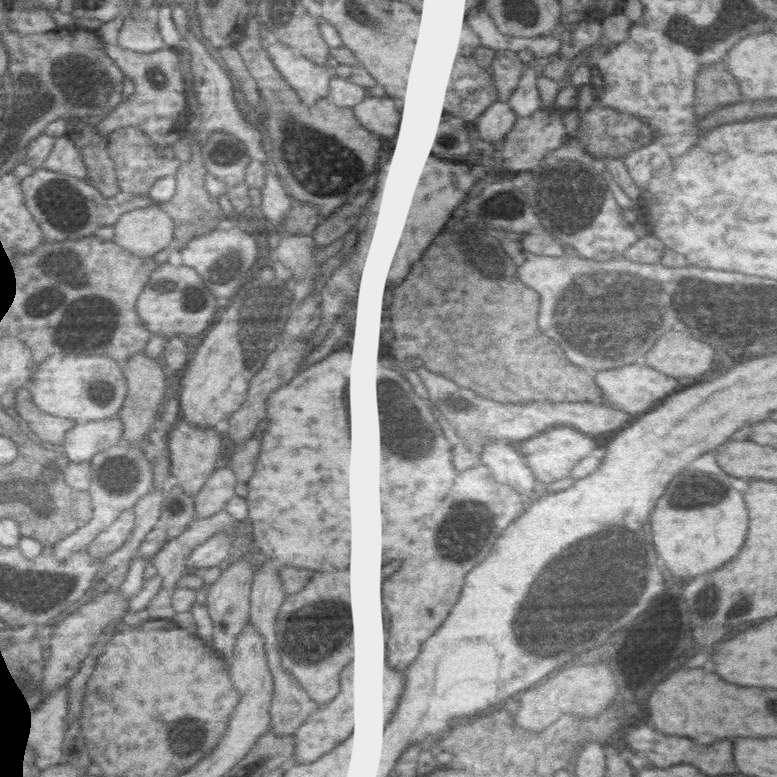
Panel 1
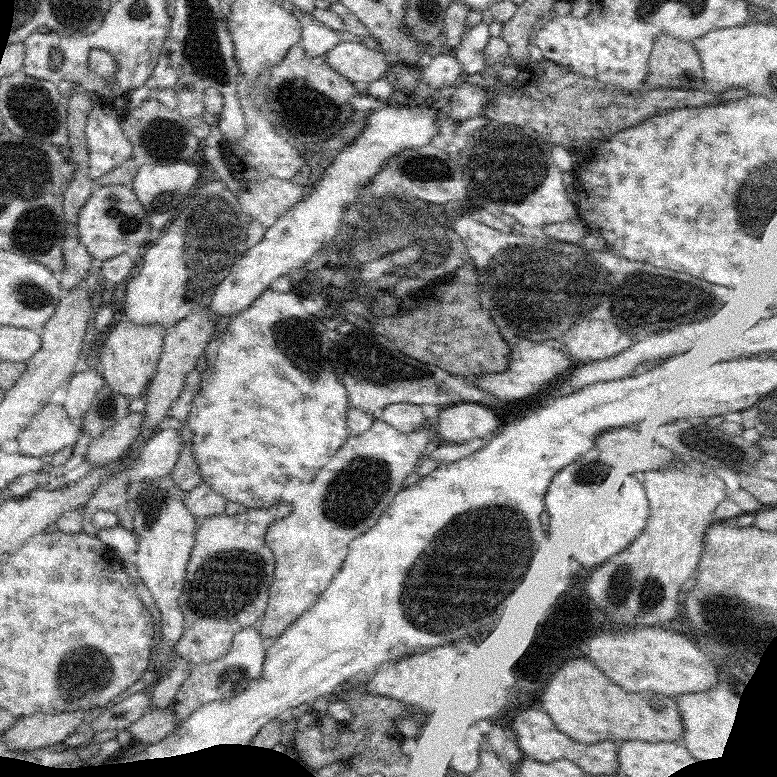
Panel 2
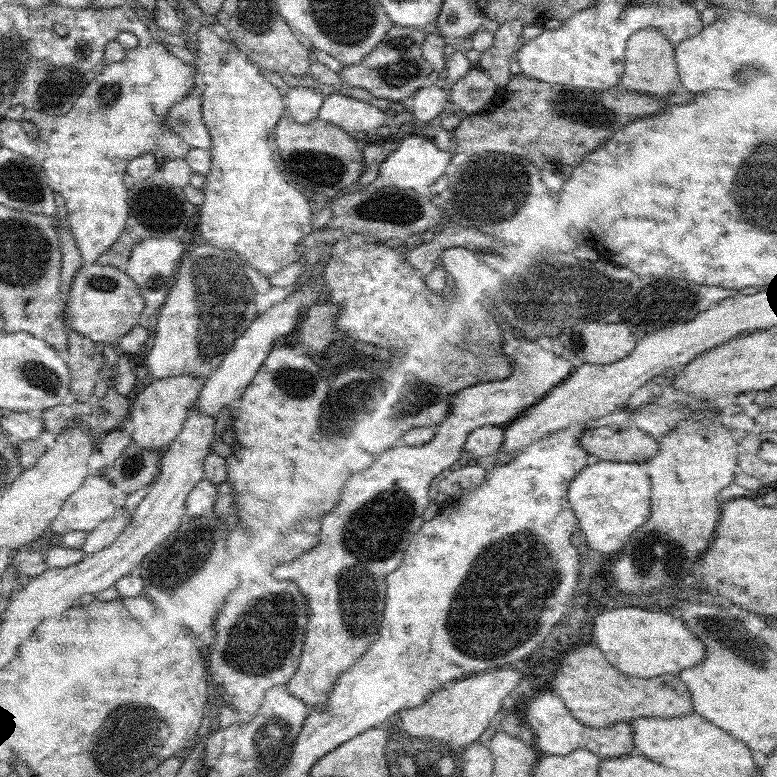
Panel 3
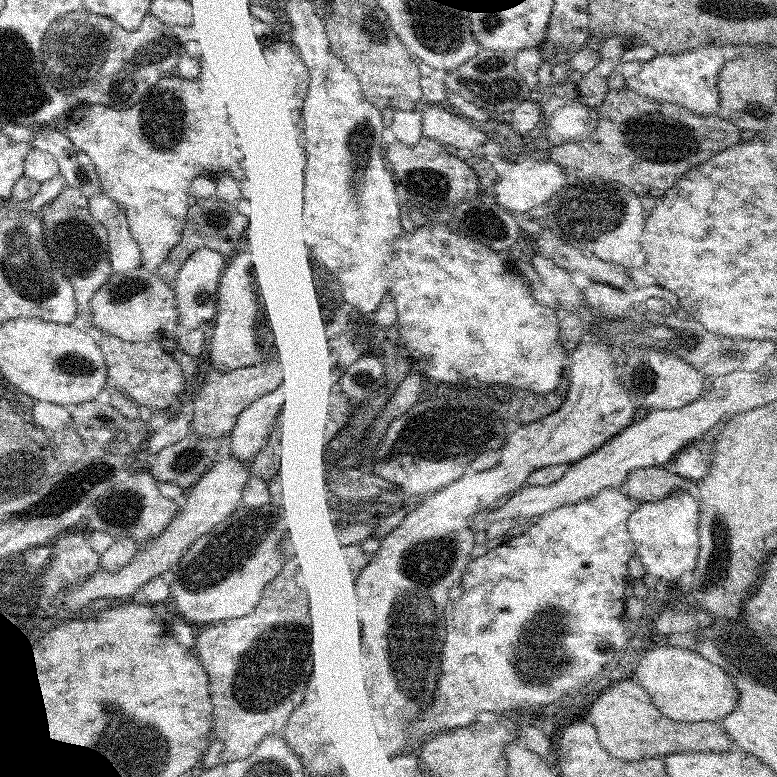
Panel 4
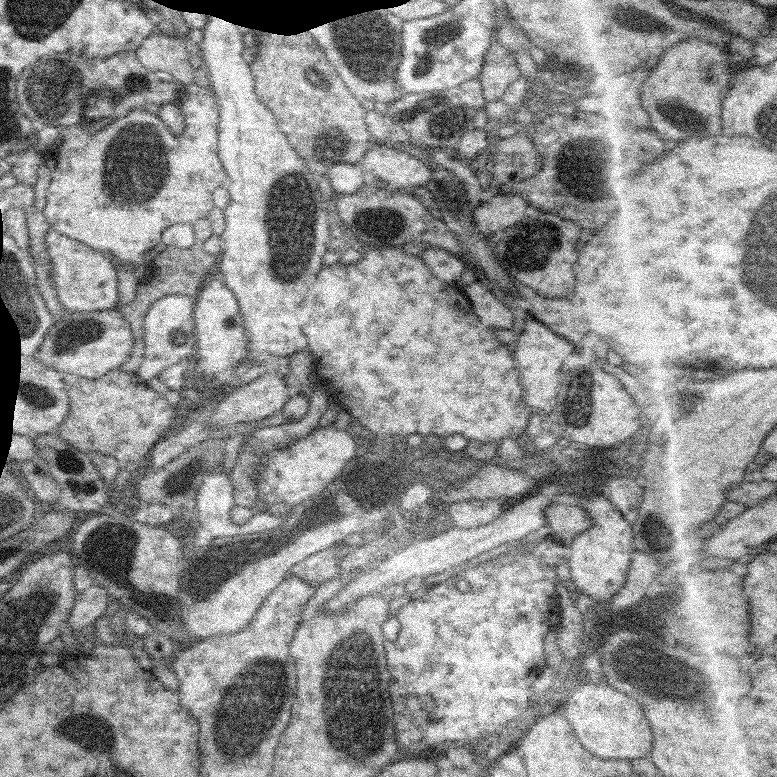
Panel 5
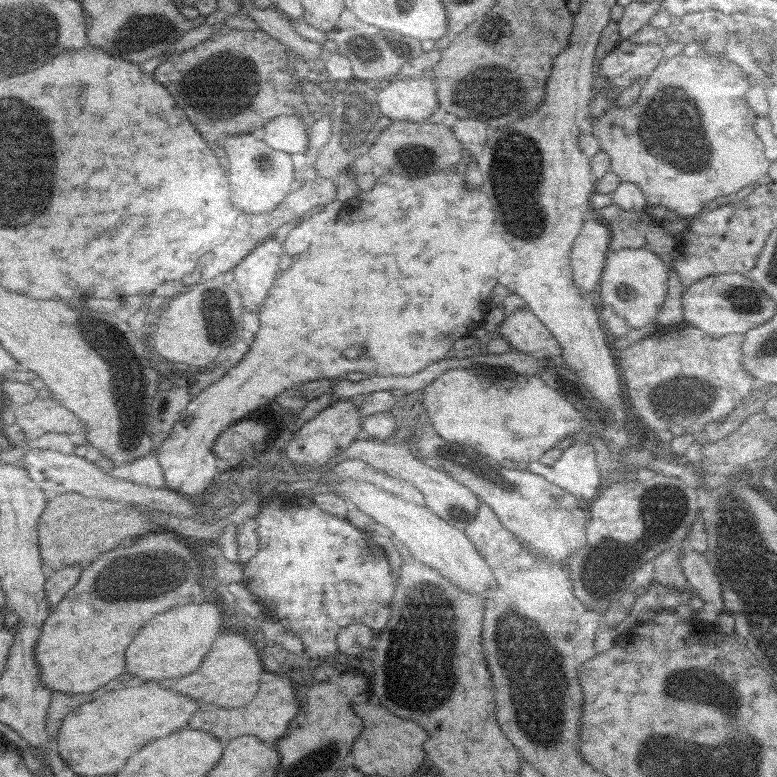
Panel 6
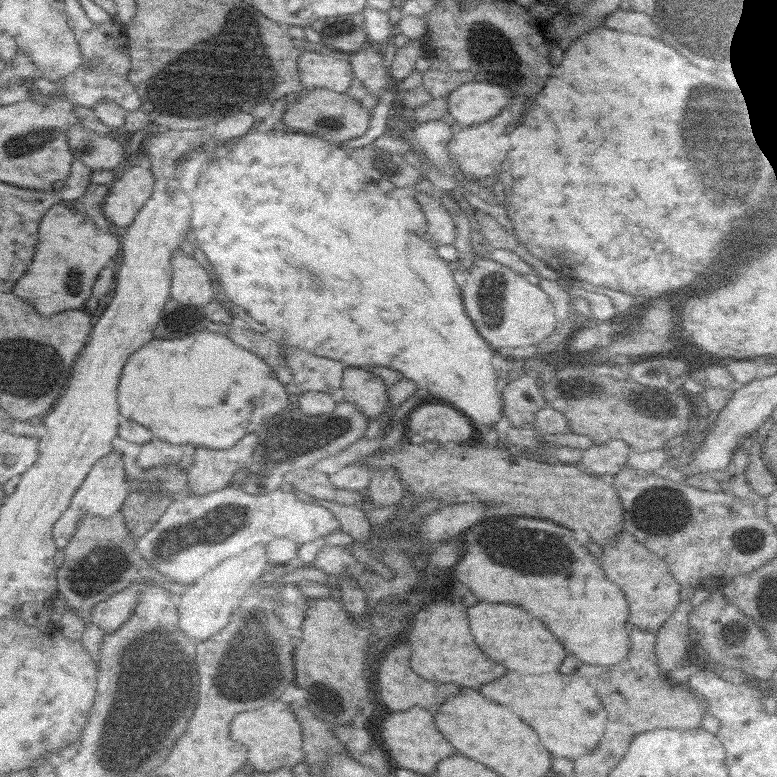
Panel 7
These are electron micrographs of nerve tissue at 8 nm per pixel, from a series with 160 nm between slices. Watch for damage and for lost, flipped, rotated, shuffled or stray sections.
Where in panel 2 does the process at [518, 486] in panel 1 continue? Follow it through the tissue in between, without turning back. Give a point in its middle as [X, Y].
[408, 417]

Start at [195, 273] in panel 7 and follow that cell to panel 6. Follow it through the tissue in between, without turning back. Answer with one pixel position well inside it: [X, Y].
[524, 333]

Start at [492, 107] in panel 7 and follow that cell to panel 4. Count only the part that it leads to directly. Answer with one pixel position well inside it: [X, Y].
[530, 183]

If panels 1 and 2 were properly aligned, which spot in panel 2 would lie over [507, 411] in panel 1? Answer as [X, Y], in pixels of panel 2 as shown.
[426, 376]

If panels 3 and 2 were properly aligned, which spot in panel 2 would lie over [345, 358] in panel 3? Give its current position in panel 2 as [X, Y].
[341, 311]

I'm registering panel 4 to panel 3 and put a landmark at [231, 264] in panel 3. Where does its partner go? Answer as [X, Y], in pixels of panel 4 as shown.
[330, 270]

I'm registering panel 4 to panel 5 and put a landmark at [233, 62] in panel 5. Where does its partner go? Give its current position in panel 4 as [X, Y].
[305, 19]

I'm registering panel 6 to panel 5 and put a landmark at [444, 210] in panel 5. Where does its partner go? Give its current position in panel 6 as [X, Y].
[363, 143]

